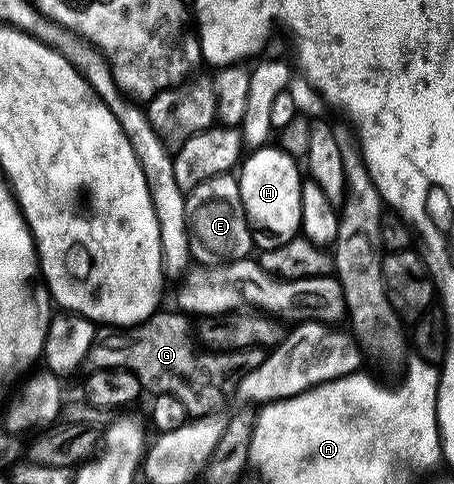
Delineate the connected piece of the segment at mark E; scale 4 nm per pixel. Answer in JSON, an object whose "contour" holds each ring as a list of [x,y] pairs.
{"contour":[[[235,174],[215,175],[194,190],[187,192],[185,201],[185,228],[188,230],[189,253],[193,260],[200,262],[201,268],[218,267],[249,258],[253,254],[252,231],[248,227],[248,218],[240,196],[240,180]]]}

